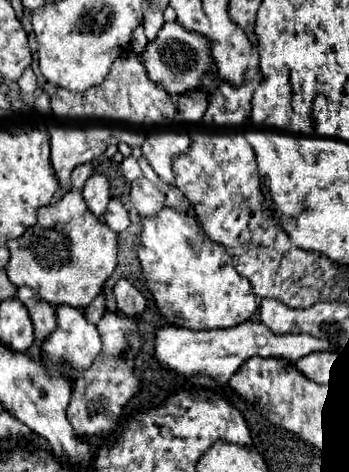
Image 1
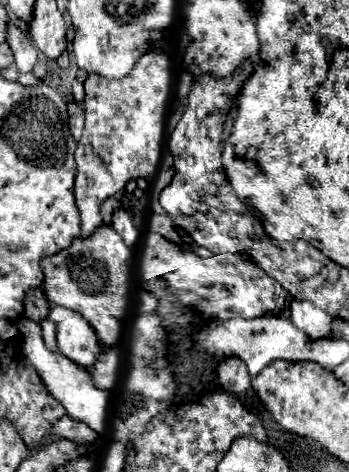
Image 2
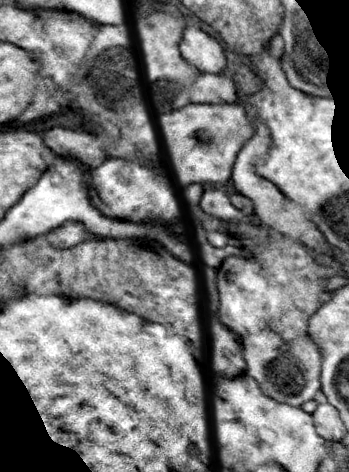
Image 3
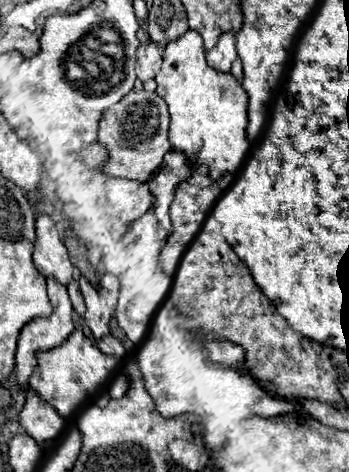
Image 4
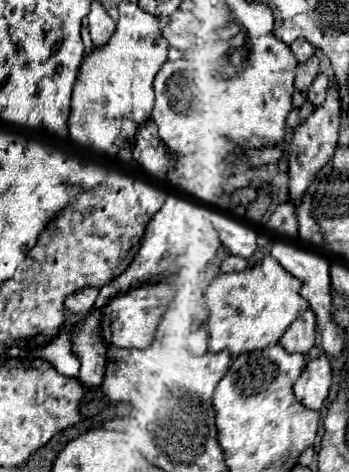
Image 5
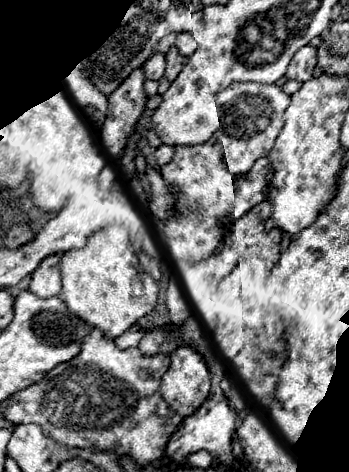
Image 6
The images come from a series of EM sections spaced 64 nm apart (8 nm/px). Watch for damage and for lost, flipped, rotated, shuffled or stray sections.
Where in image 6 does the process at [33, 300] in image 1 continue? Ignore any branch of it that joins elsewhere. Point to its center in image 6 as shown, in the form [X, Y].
[46, 284]

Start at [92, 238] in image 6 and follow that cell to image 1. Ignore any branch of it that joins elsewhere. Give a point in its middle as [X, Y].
[68, 259]

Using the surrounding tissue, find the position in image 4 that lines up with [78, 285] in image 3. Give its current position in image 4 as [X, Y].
[256, 308]

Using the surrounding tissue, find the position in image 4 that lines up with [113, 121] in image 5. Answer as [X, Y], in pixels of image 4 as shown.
[209, 144]

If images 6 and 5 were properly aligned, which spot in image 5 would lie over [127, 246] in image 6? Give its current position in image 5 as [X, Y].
[262, 266]

